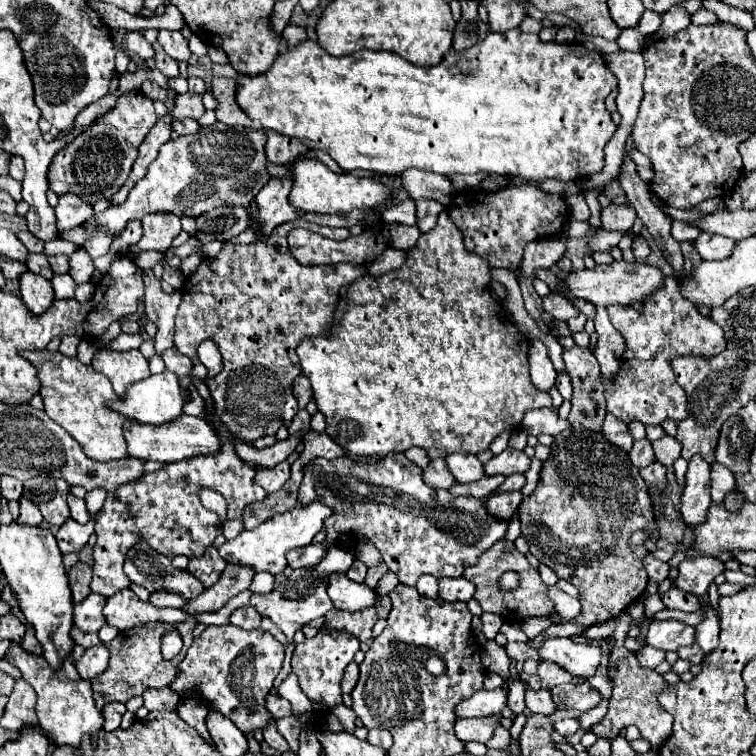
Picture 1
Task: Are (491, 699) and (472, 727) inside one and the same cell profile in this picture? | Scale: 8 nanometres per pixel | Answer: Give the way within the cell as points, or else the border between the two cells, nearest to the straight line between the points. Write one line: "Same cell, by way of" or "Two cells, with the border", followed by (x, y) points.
Two cells, with the border (456, 719), (484, 718), (485, 716), (494, 715), (499, 716)

